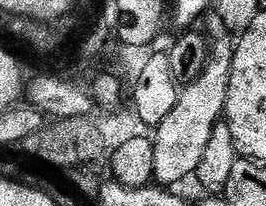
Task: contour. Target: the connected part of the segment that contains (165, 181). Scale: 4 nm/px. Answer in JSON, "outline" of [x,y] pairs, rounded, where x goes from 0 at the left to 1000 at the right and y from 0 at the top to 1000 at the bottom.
{"outline":[[[816,78],[786,87],[778,141],[771,136],[786,194],[786,282],[774,325],[741,388],[707,398],[684,427],[665,510],[639,539],[632,573],[586,612],[579,641],[575,869],[605,908],[658,908],[658,893],[744,835],[801,617],[850,534],[883,209],[872,165]]]}

